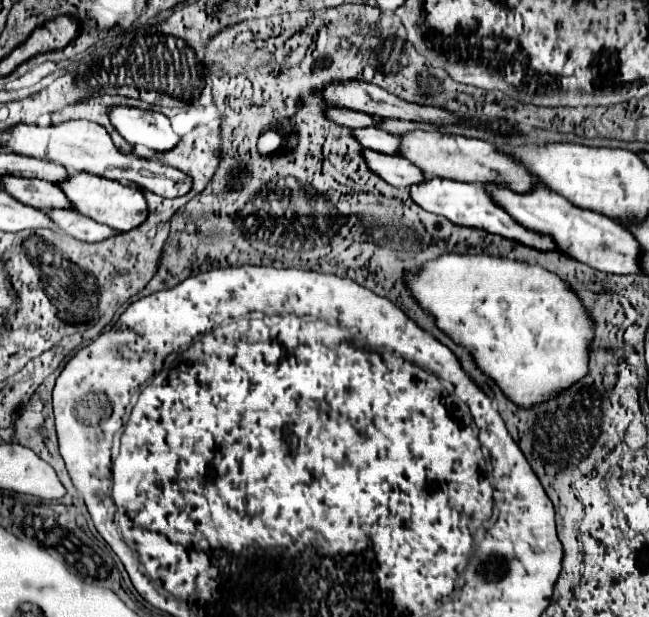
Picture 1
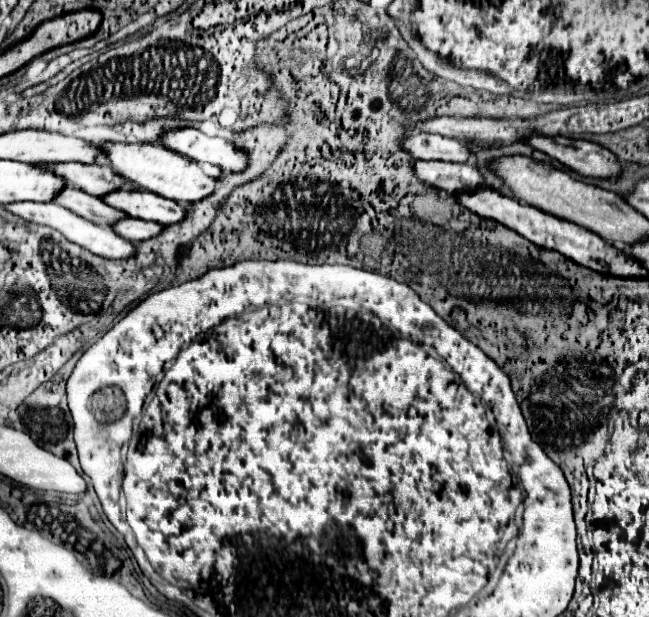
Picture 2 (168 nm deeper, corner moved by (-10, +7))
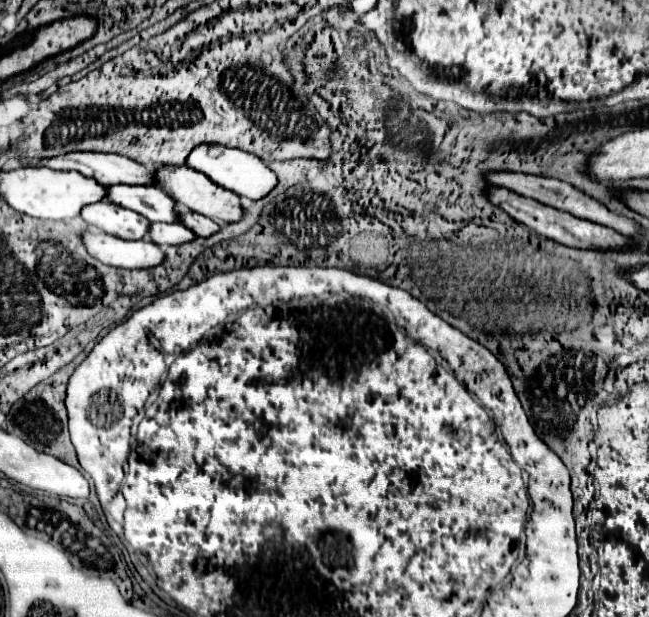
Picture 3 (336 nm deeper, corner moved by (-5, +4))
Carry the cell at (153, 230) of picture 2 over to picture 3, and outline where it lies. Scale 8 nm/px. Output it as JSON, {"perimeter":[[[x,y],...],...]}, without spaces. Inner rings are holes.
{"perimeter":[[[151,223],[151,231],[147,233],[149,239],[159,245],[159,247],[165,247],[165,245],[177,245],[177,243],[185,243],[187,239],[195,239],[195,235],[181,227],[179,223]]]}

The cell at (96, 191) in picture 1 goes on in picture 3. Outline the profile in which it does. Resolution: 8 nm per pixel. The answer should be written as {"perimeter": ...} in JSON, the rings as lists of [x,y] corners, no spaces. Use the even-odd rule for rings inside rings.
{"perimeter":[[[183,211],[183,223],[181,225],[185,225],[197,237],[209,237],[215,231],[219,231],[217,223],[213,223],[211,219],[207,219],[207,217],[199,215],[199,213],[193,213],[193,211]]]}

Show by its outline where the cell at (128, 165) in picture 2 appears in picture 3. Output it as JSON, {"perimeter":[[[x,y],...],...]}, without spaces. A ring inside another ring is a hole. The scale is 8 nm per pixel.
{"perimeter":[[[159,165],[155,169],[155,185],[159,185],[169,195],[173,195],[175,207],[183,207],[183,209],[201,213],[217,223],[231,223],[231,221],[237,221],[241,217],[241,203],[239,203],[239,197],[235,193],[219,187],[217,183],[211,183],[211,179],[207,179],[207,175],[203,175],[201,171],[195,171],[187,165],[179,165],[179,167]]]}

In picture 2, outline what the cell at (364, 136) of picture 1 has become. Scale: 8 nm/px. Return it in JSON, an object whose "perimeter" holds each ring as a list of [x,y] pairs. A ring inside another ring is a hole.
{"perimeter":[[[416,134],[406,138],[402,144],[418,160],[442,160],[458,164],[474,162],[474,152],[468,146],[440,134]]]}

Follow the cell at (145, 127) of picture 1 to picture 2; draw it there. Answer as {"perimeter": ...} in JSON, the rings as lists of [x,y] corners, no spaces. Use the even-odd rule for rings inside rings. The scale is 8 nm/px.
{"perimeter":[[[182,128],[162,136],[162,144],[182,156],[218,166],[222,172],[244,172],[248,166],[248,154],[236,148],[226,138],[206,136],[196,128]]]}

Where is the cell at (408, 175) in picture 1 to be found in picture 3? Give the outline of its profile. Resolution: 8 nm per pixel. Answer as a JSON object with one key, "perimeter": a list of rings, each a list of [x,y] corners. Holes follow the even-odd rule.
{"perimeter":[[[487,187],[487,199],[491,205],[503,209],[505,213],[509,213],[515,221],[527,225],[531,231],[543,235],[543,237],[549,237],[549,239],[555,239],[563,245],[569,245],[569,247],[625,247],[629,243],[627,237],[623,237],[621,233],[609,229],[609,227],[603,227],[603,225],[597,225],[597,223],[591,223],[591,221],[585,221],[585,219],[579,219],[579,217],[573,217],[571,213],[565,213],[565,211],[559,211],[555,207],[549,207],[549,205],[543,205],[535,199],[529,199],[529,197],[523,197],[523,195],[517,195],[509,189],[503,189],[503,187]]]}

